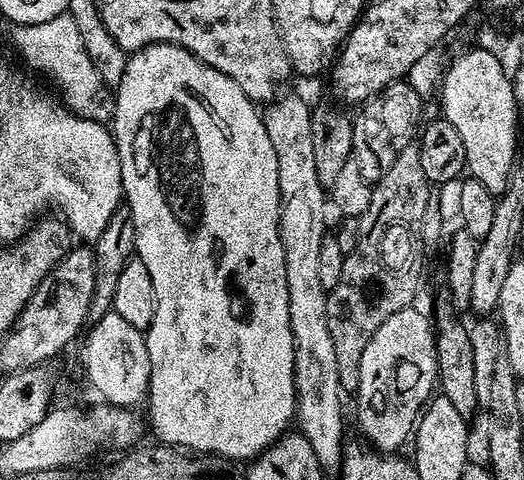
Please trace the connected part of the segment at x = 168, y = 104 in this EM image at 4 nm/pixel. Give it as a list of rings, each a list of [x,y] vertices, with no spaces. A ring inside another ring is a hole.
[[[149,44],[144,46],[138,52],[129,53],[126,61],[126,69],[123,76],[116,85],[116,99],[114,102],[114,114],[112,117],[112,135],[114,144],[118,147],[120,154],[120,174],[122,175],[122,194],[125,207],[130,209],[132,226],[134,227],[134,251],[136,258],[144,262],[148,269],[148,278],[152,278],[152,290],[156,298],[156,310],[152,322],[144,329],[147,342],[148,355],[151,358],[151,378],[150,389],[148,393],[148,403],[150,402],[150,428],[159,436],[163,445],[185,450],[190,454],[209,454],[217,456],[227,462],[233,460],[243,460],[249,462],[258,456],[262,451],[274,443],[291,427],[292,421],[296,416],[296,401],[294,399],[294,339],[292,338],[292,326],[288,318],[288,278],[284,274],[284,246],[278,233],[278,209],[282,203],[280,198],[280,182],[278,181],[278,167],[276,166],[276,150],[272,150],[272,138],[268,138],[266,133],[266,121],[261,111],[257,112],[255,101],[249,100],[220,70],[210,68],[202,60],[197,60],[187,48],[181,48],[179,44]]]

